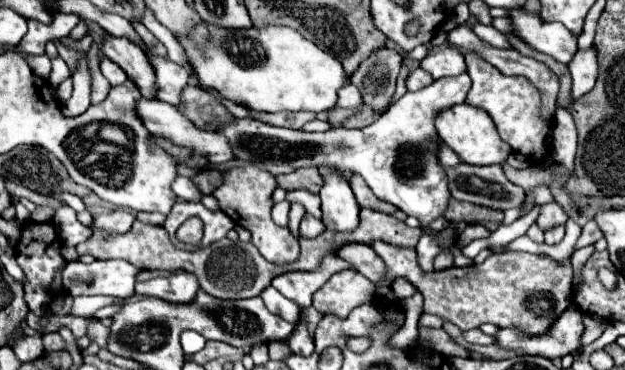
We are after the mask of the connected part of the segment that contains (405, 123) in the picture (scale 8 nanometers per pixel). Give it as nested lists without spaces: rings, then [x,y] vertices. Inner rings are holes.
[[[466,73],[458,77],[442,77],[428,85],[418,93],[406,93],[400,101],[390,105],[372,125],[362,129],[328,129],[324,133],[306,133],[294,129],[280,129],[266,125],[256,119],[238,119],[222,121],[216,133],[224,135],[232,147],[236,159],[246,163],[286,163],[294,169],[300,167],[326,167],[344,177],[360,175],[372,193],[398,207],[406,215],[414,215],[422,223],[422,237],[418,241],[416,253],[418,263],[424,271],[432,269],[432,261],[438,253],[450,251],[454,255],[454,265],[466,267],[474,261],[464,257],[456,243],[442,245],[440,237],[434,237],[436,231],[430,229],[430,223],[444,215],[452,195],[448,189],[448,177],[438,159],[440,151],[440,135],[436,131],[436,115],[454,107],[456,103],[464,103],[466,93],[470,89],[470,77]]]

